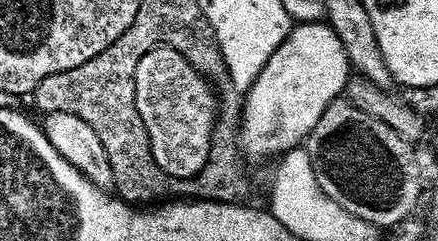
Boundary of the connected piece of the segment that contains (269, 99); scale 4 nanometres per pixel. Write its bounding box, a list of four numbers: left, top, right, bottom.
[239,21,350,157]

